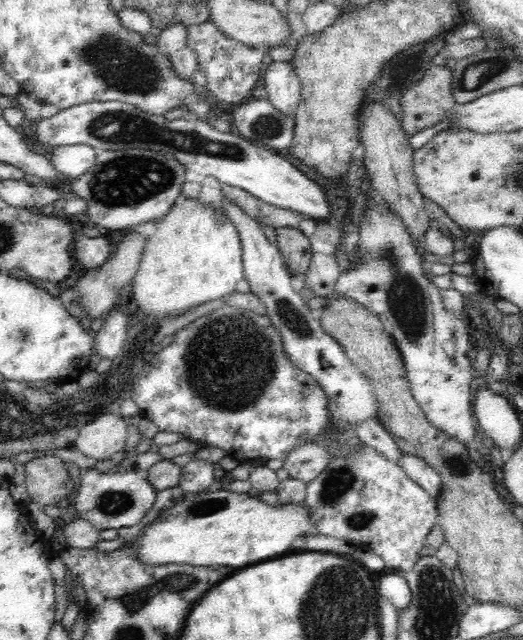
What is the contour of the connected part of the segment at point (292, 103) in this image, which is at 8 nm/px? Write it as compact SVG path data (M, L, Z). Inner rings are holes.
M271 62L262 81L267 87L268 100L281 114L295 116L301 101L301 80L289 62Z

